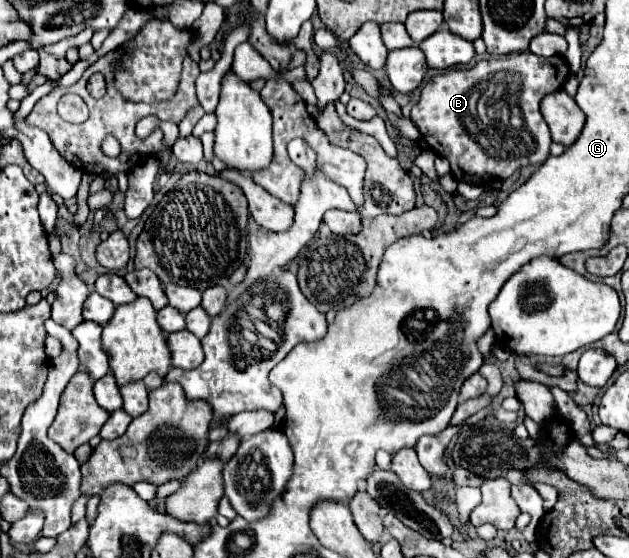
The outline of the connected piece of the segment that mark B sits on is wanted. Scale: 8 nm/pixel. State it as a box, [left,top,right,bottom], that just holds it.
[410,52,570,186]

